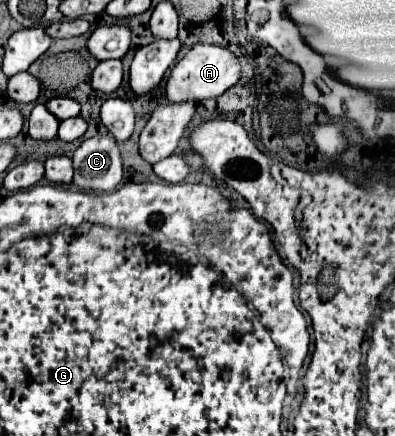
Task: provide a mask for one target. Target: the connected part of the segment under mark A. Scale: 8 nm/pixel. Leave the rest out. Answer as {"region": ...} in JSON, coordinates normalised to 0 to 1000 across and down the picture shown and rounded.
{"region":[[[504,96],[433,161],[433,174],[423,183],[423,225],[433,234],[478,234],[478,229],[504,234],[565,216],[605,183],[610,183],[610,142],[580,110],[554,101]]]}

